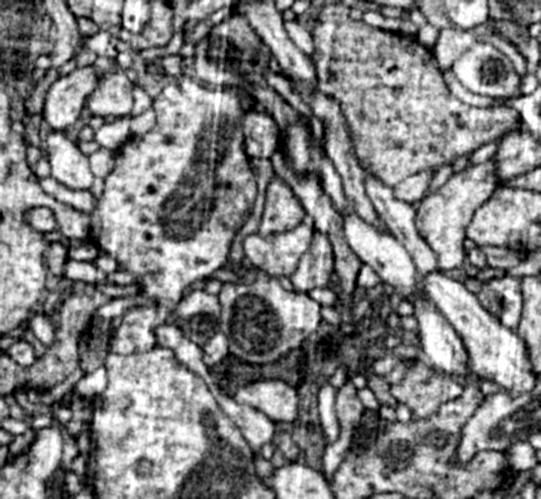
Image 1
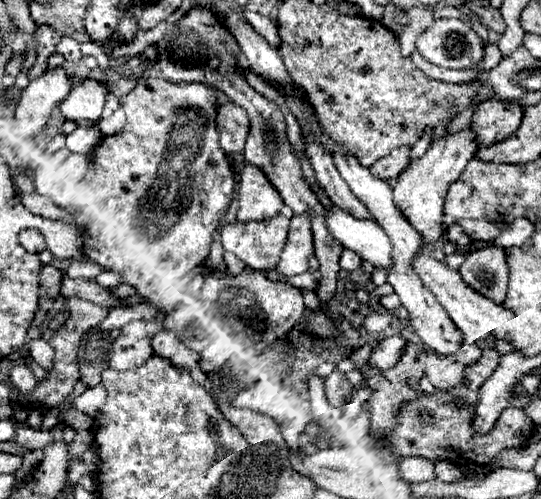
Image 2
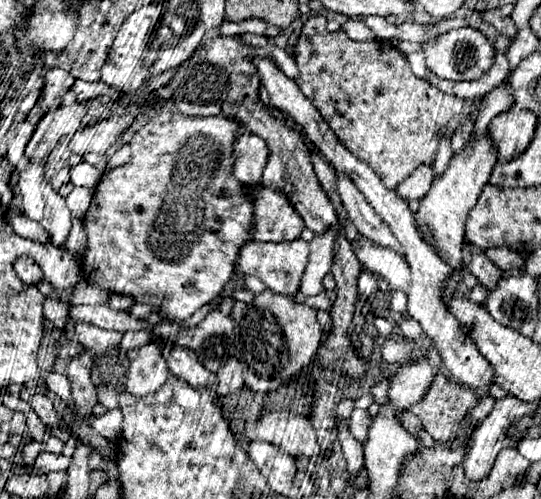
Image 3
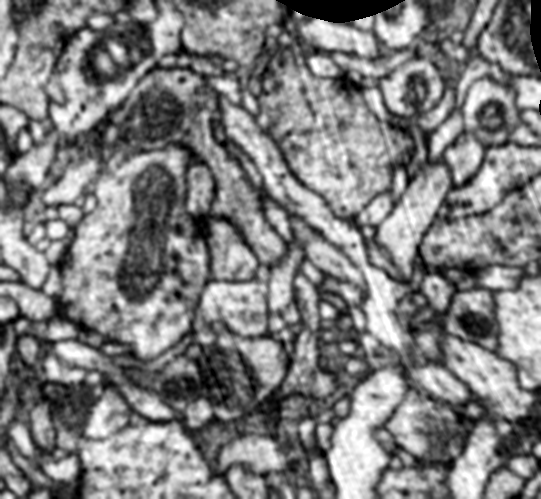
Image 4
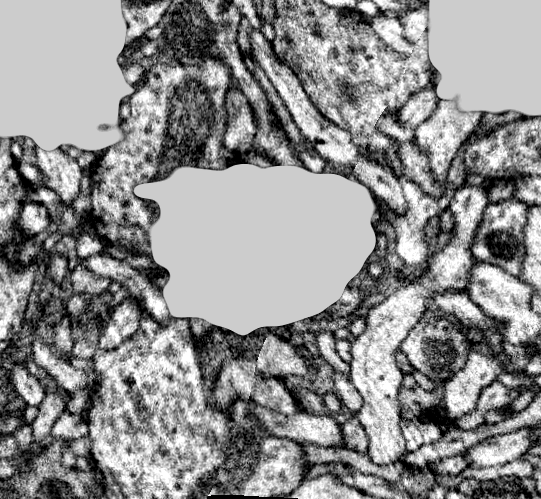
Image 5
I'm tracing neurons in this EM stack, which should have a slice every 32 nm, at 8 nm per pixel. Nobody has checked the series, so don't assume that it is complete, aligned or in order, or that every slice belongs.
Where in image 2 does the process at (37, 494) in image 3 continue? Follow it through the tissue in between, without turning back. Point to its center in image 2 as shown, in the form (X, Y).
(0, 463)

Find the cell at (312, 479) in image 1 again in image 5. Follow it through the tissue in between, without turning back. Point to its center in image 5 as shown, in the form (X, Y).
(324, 430)

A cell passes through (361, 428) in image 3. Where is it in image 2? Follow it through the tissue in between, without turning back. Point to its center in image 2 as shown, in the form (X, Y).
(338, 389)

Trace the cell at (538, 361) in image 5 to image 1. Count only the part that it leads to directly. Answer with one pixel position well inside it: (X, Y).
(540, 441)

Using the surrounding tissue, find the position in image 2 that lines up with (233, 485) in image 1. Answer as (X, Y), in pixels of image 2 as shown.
(270, 475)

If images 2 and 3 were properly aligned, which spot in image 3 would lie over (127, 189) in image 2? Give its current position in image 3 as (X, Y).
(133, 221)

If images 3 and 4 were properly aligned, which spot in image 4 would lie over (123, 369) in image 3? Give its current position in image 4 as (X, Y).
(84, 411)

